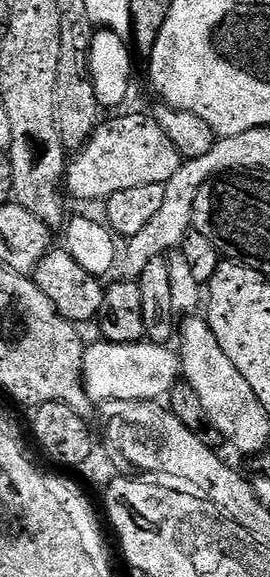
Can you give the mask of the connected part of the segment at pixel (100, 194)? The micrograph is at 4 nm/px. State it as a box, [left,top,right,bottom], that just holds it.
[64,115,182,199]

